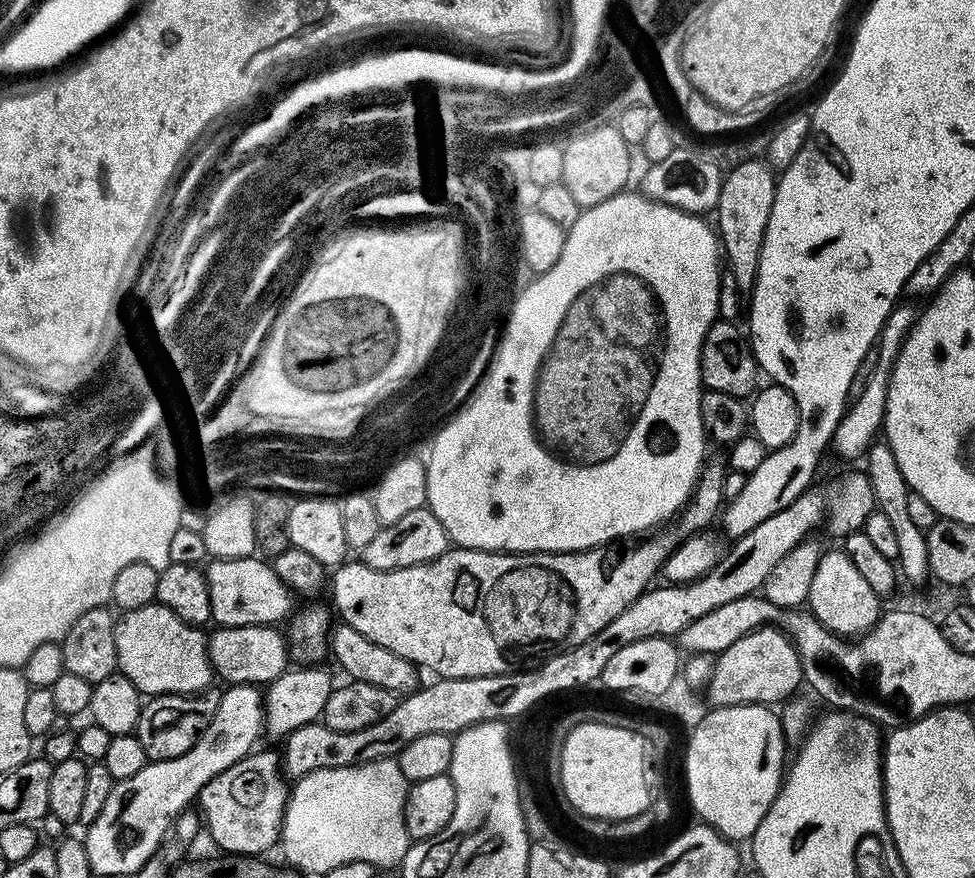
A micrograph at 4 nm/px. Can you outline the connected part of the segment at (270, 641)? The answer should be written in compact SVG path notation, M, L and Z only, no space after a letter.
M259 624L258 626L217 627L213 636L207 637L208 661L212 663L213 673L225 681L225 685L254 684L267 686L277 680L290 667L288 654L289 641L284 640L276 626Z

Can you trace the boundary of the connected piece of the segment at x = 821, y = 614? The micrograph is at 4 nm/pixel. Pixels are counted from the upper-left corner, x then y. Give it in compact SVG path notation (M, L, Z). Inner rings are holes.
M843 550L825 551L818 562L818 570L810 582L810 594L807 607L823 628L829 628L837 636L859 638L869 632L880 621L882 615L882 597L874 594L863 580L862 573L854 567L854 562Z

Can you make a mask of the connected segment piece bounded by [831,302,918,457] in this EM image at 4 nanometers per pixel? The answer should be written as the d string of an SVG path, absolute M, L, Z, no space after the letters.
M908 302L897 303L892 313L886 318L886 322L880 331L880 338L875 348L878 352L878 364L874 367L874 374L867 379L867 385L862 396L851 401L850 407L845 411L842 422L838 422L838 430L834 434L831 447L836 448L840 456L860 456L867 453L868 448L877 439L878 433L884 427L884 411L886 410L886 394L888 393L888 383L894 362L898 358L900 348L904 344L904 339L908 336L908 331L916 324L918 315L917 309L912 309L913 305Z

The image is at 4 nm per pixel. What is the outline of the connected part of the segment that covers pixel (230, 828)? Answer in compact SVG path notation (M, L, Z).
M253 750L246 758L234 762L230 770L222 770L218 778L210 778L200 791L198 812L203 827L213 835L221 853L259 857L277 847L290 784L284 774L281 753L260 751Z

